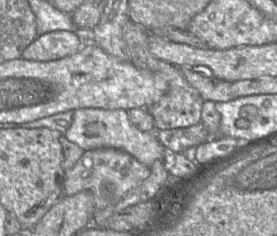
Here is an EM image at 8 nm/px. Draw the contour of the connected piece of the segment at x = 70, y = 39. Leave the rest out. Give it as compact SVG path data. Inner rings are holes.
M58 30L37 36L23 51L21 58L31 61L54 61L77 53L81 40L67 30Z

